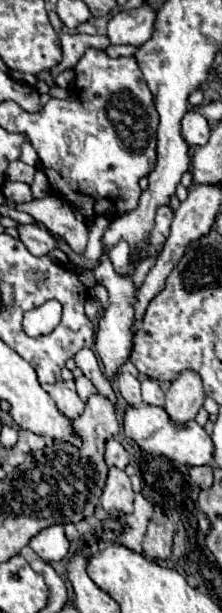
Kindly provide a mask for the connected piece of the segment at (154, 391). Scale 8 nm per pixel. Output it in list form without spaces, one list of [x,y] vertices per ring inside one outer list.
[[[142,378],[142,398],[146,404],[152,406],[164,406],[164,392],[160,388],[160,384],[152,378]]]

